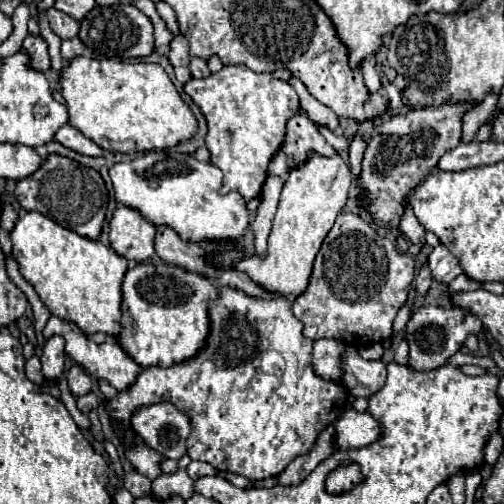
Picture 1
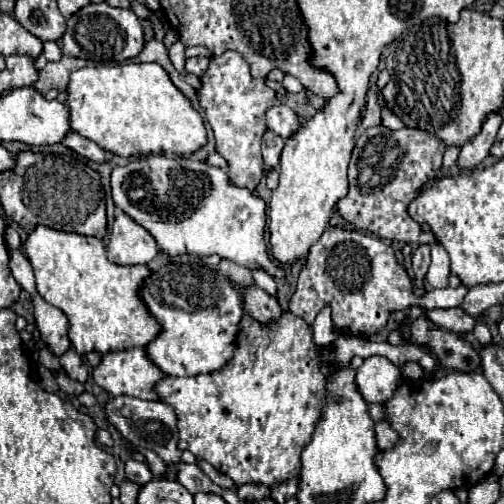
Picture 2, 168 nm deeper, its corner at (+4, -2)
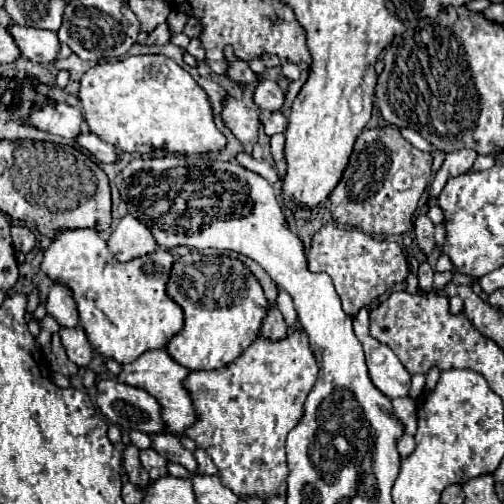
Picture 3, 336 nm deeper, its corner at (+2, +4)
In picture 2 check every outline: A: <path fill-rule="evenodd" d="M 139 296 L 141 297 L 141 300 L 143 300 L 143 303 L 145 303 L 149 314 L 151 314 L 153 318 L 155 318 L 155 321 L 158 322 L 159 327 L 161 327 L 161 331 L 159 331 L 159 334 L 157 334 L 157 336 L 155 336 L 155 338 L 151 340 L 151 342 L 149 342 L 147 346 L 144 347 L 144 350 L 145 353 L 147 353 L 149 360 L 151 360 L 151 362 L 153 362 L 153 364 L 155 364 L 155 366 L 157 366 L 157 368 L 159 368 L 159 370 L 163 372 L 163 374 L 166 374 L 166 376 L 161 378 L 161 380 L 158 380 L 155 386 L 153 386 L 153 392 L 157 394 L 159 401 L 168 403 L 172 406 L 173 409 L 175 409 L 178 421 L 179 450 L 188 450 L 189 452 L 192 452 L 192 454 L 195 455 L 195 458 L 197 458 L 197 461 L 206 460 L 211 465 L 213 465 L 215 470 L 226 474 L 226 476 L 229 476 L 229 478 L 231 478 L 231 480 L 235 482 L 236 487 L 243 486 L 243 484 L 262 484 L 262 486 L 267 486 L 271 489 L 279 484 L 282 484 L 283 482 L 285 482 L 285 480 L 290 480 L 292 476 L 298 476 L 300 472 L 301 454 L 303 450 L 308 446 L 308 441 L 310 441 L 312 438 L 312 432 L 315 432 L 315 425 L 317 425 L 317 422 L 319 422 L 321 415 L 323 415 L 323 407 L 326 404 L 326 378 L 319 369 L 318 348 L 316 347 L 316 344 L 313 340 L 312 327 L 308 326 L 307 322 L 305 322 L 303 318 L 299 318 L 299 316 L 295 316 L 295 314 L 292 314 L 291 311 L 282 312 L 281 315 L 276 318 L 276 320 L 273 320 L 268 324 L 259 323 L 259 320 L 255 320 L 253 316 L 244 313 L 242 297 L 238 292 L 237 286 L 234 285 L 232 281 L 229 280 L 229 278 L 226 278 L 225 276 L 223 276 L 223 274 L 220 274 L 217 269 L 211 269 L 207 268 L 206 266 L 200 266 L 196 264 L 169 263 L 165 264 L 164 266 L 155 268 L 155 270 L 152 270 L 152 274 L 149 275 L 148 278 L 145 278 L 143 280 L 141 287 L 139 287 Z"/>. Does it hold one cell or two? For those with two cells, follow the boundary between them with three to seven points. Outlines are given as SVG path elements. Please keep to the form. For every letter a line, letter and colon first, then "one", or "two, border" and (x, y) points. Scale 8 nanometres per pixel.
A: two, border (244, 313), (237, 324), (232, 355), (219, 369), (189, 376), (166, 375)

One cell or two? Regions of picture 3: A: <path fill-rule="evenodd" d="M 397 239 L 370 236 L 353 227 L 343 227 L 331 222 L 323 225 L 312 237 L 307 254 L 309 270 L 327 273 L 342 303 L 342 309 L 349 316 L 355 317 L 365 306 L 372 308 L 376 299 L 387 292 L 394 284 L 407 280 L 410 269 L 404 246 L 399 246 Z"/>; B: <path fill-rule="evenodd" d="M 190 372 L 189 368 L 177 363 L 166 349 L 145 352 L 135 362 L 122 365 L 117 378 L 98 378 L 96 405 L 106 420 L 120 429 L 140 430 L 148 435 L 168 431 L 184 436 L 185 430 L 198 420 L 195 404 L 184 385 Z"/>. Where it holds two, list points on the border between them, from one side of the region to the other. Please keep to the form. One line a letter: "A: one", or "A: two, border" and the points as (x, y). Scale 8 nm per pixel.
A: one
B: two, border (117, 377), (120, 381), (141, 387), (156, 400), (160, 406), (160, 418), (166, 430)

